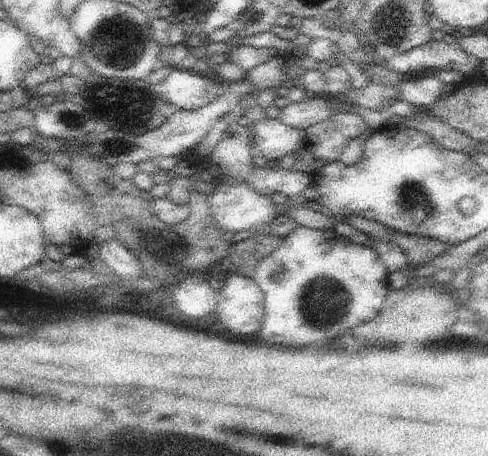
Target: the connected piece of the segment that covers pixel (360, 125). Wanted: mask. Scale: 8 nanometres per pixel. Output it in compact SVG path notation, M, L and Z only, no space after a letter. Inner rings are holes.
M345 112L333 114L331 120L321 124L313 124L305 130L305 150L309 150L315 160L321 158L323 162L331 164L341 160L341 154L349 140L363 134L369 126L361 120L361 116Z

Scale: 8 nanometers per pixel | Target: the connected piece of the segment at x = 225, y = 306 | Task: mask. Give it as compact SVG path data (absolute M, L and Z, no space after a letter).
M233 270L217 290L215 314L235 336L255 336L263 326L263 300L265 296L255 280Z

